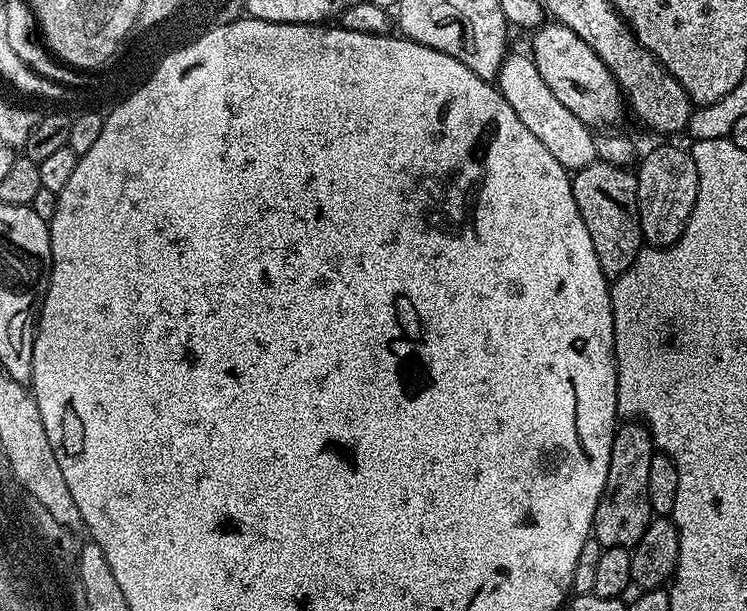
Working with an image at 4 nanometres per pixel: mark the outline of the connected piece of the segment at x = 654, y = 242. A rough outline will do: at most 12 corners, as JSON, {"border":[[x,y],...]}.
{"border":[[664,144],[636,172],[640,229],[654,248],[684,233],[700,166]]}

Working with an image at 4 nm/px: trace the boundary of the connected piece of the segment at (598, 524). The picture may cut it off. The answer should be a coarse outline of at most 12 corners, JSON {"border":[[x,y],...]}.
{"border":[[617,427],[594,538],[635,548],[653,519],[652,434]]}

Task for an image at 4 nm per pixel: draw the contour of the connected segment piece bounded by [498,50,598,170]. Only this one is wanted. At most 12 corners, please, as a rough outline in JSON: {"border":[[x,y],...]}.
{"border":[[509,51],[498,87],[530,134],[579,170],[593,129],[554,98],[527,51]]}

